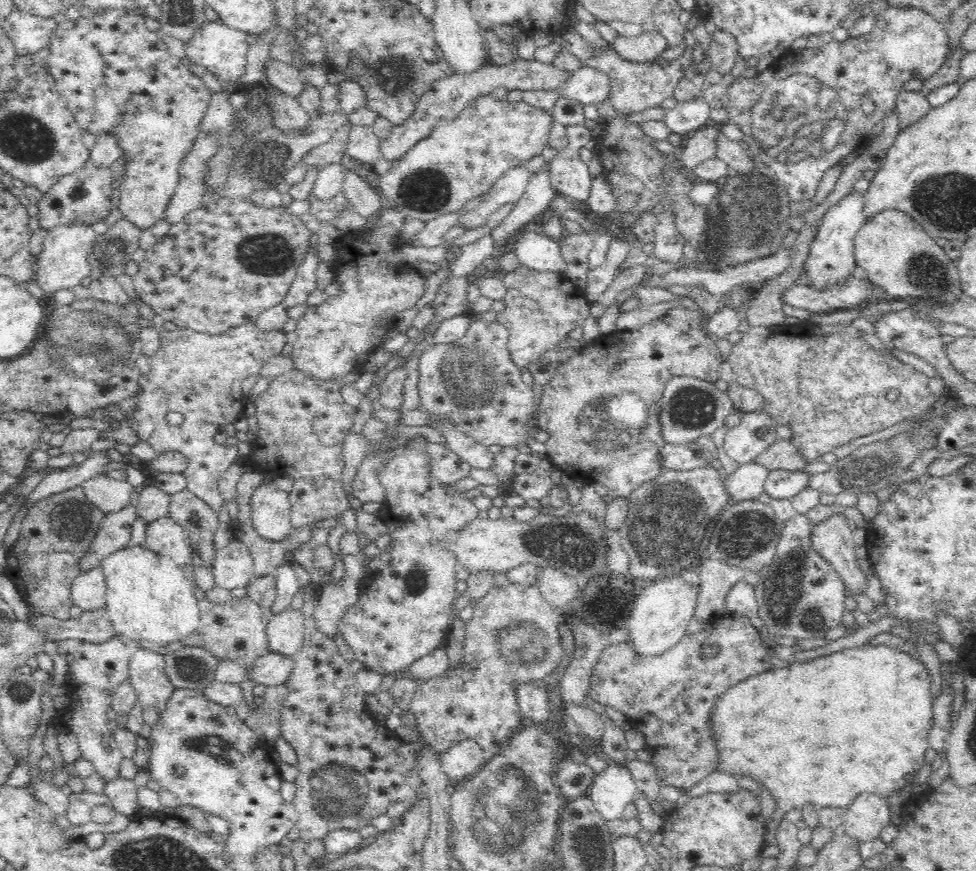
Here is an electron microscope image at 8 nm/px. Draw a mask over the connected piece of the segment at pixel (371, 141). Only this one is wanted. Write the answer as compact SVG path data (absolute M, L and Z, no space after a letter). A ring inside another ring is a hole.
M354 124L348 132L345 153L362 163L374 164L378 161L381 140L375 136L371 126Z

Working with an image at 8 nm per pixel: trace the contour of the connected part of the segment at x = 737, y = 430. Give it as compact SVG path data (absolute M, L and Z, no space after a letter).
M744 413L740 423L723 438L724 454L736 464L752 463L776 439L776 426L766 415Z

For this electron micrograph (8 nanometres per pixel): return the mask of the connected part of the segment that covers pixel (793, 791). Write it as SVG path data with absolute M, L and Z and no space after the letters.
M886 646L860 647L834 652L830 656L822 656L804 663L794 663L787 668L774 668L754 676L748 676L736 684L729 684L714 701L712 712L708 715L708 731L714 744L716 758L713 770L729 774L730 776L746 776L754 780L760 788L764 788L770 798L774 800L774 820L782 820L790 810L802 810L804 806L812 808L847 807L856 794L860 792L876 792L886 796L902 788L904 784L910 786L914 779L914 772L924 763L924 752L928 745L928 728L932 722L932 694L930 693L930 677L928 670L922 663L910 659L905 653Z

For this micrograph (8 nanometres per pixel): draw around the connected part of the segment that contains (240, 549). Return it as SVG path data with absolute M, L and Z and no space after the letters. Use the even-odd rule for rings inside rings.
M236 534L226 546L214 550L212 570L215 585L230 591L244 588L257 577L250 547L238 539Z

